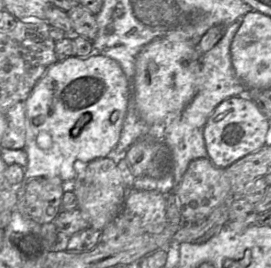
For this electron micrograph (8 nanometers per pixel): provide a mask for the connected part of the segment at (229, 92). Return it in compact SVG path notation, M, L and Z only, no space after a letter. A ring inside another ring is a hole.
M238 18L230 24L222 39L202 57L196 95L178 116L162 125L162 139L169 146L173 155L174 191L190 162L208 156L203 131L206 121L214 109L229 97L247 95L248 88L237 77L231 60L231 44L242 20L242 18Z

